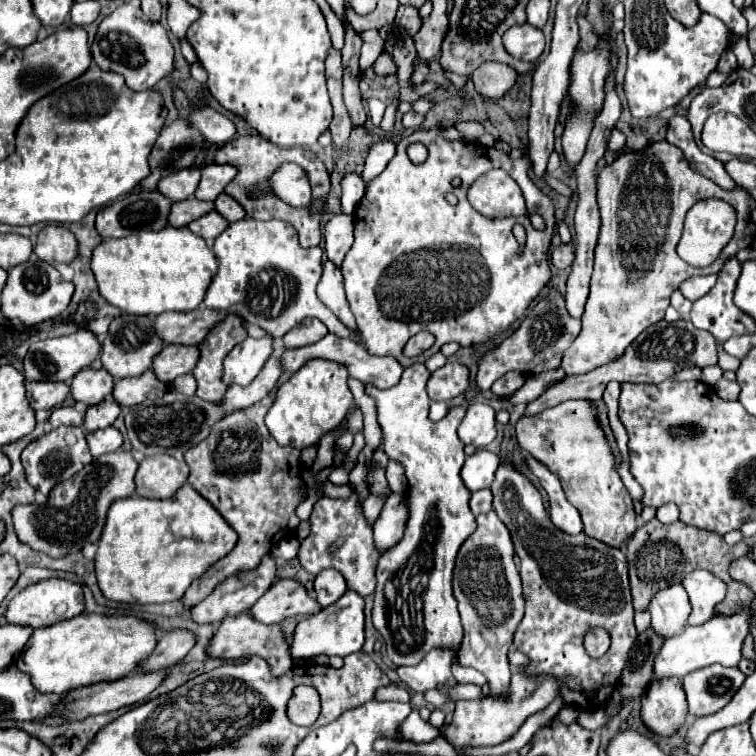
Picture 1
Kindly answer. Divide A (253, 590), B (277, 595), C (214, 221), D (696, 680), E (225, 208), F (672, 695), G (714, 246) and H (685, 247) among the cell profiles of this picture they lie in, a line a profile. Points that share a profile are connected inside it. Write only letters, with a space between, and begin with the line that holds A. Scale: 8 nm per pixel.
A
B
C
D
E
F
G H

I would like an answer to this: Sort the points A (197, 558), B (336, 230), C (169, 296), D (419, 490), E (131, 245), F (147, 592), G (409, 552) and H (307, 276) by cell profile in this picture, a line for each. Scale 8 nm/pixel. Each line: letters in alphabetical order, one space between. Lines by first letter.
A F
B
C E
D G
H

